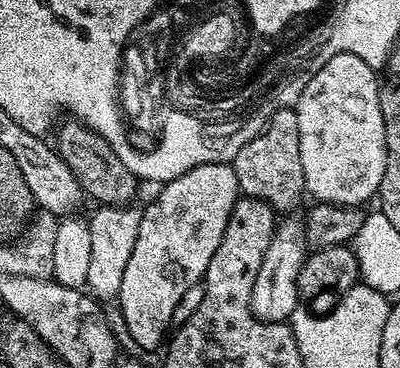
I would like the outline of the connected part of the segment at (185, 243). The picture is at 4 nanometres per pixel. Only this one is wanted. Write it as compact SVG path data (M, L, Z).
M231 163L199 165L165 183L155 193L154 198L160 204L156 202L156 208L147 212L148 220L140 220L144 223L144 232L138 230L140 244L134 242L118 297L124 328L142 351L152 352L160 343L160 347L165 343L175 306L190 286L203 281L210 258L214 258L214 250L218 250L230 214L241 196Z

